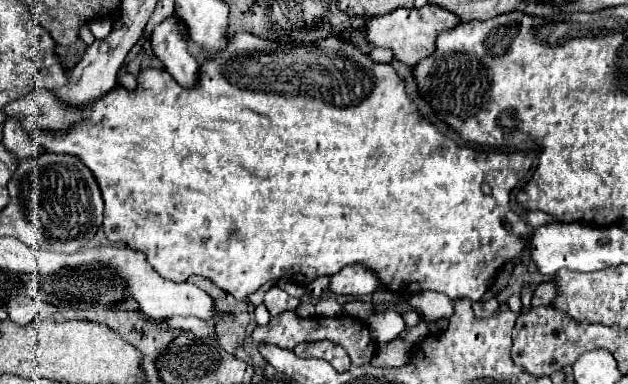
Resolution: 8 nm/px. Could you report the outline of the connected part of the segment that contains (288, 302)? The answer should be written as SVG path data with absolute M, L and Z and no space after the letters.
M273 287L271 291L267 291L265 295L265 307L271 315L279 315L283 311L295 311L299 305L299 299L297 297L291 297L287 295L283 289L279 287Z

